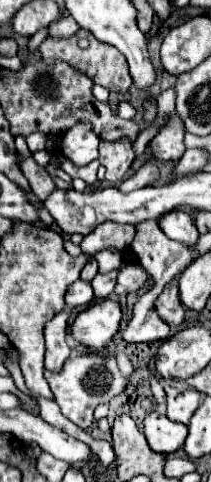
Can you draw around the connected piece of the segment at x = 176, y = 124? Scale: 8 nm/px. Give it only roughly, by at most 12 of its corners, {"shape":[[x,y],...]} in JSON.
{"shape":[[174,112],[150,140],[152,158],[178,162],[186,152],[182,118]]}

